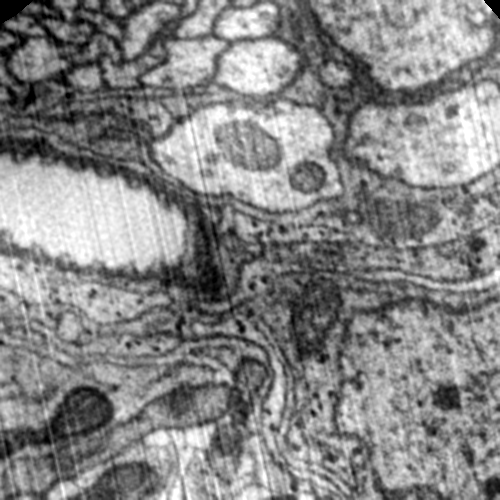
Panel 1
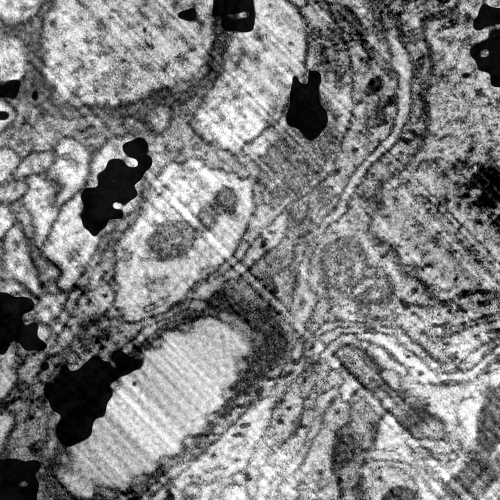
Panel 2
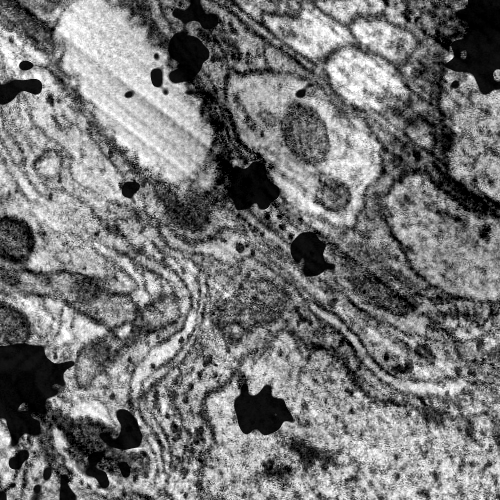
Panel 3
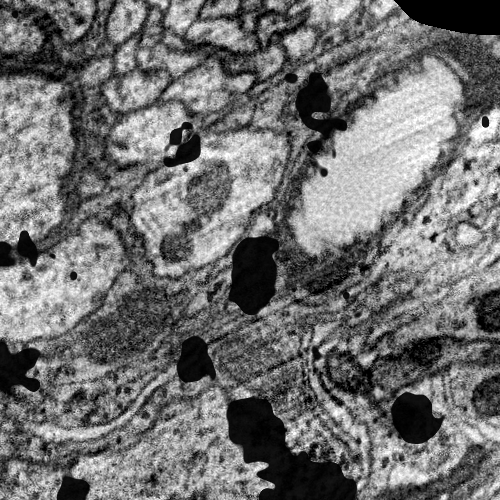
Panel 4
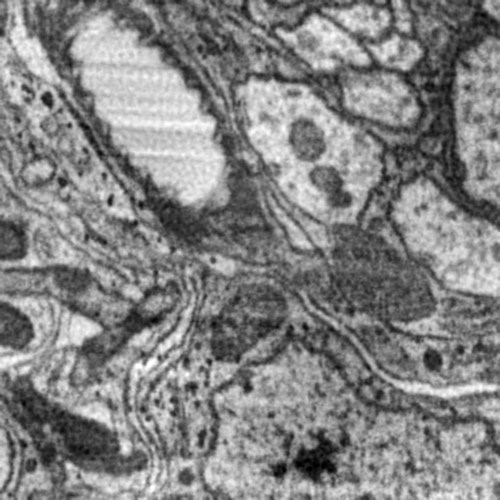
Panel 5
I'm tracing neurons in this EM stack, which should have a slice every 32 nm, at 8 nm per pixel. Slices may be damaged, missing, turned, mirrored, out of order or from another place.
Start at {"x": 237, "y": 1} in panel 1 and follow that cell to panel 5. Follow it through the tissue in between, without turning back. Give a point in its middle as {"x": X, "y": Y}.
{"x": 404, "y": 19}

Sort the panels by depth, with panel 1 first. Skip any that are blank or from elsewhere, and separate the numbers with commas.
1, 3, 4, 2, 5

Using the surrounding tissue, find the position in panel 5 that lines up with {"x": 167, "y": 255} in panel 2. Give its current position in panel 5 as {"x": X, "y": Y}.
{"x": 292, "y": 132}

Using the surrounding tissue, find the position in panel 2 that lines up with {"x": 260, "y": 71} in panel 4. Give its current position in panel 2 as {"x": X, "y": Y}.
{"x": 56, "y": 300}

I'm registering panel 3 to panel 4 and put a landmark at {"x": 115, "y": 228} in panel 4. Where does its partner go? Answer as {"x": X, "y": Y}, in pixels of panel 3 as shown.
{"x": 397, "y": 181}

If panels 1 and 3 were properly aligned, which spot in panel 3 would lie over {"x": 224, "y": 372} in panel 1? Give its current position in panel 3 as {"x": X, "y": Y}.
{"x": 145, "y": 295}

